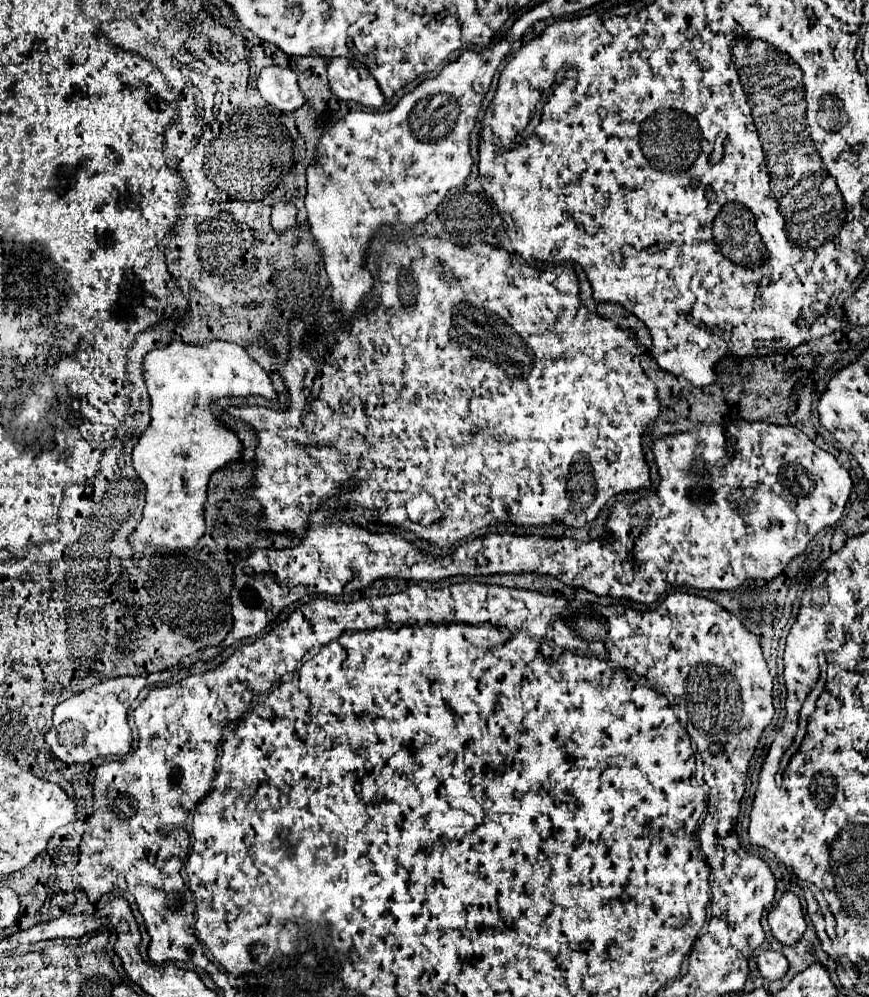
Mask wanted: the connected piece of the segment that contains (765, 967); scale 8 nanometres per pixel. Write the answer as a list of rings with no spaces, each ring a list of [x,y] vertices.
[[[763,951],[757,955],[757,967],[763,979],[777,981],[787,973],[787,959],[781,951]]]

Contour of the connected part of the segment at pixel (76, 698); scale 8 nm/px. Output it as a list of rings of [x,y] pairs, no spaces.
[[[163,673],[155,677],[113,677],[95,687],[73,695],[59,703],[53,711],[53,727],[45,735],[45,743],[63,763],[87,763],[97,757],[125,755],[131,751],[131,729],[127,725],[127,709],[149,683],[163,681]]]

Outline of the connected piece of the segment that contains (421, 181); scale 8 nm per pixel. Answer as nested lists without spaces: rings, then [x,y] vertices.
[[[503,39],[499,43],[495,43],[493,47],[489,49],[483,49],[483,51],[463,51],[461,57],[449,65],[443,67],[443,71],[433,77],[433,79],[425,79],[415,91],[411,93],[405,93],[401,97],[401,101],[391,109],[391,111],[385,111],[385,113],[365,113],[365,111],[349,111],[345,119],[337,121],[321,139],[319,139],[319,145],[315,149],[315,163],[311,163],[307,167],[307,197],[305,197],[305,205],[307,205],[307,213],[309,213],[309,225],[311,225],[311,233],[317,241],[317,245],[323,249],[323,259],[325,259],[325,271],[329,275],[329,281],[333,285],[333,307],[343,311],[345,315],[351,315],[363,301],[363,297],[373,289],[373,277],[371,273],[365,269],[365,251],[367,251],[367,245],[369,241],[373,239],[373,235],[377,233],[379,227],[383,225],[393,225],[397,229],[409,229],[413,225],[417,225],[421,219],[425,219],[431,211],[435,211],[435,207],[443,201],[443,197],[447,195],[447,191],[455,185],[461,185],[467,175],[471,173],[471,165],[473,165],[473,159],[469,155],[469,133],[471,129],[475,127],[475,121],[477,121],[477,113],[481,109],[481,101],[483,101],[483,93],[481,91],[487,91],[491,81],[493,81],[493,75],[497,73],[497,67],[499,63],[505,59],[505,55],[509,53],[511,49],[511,43],[509,39]]]

